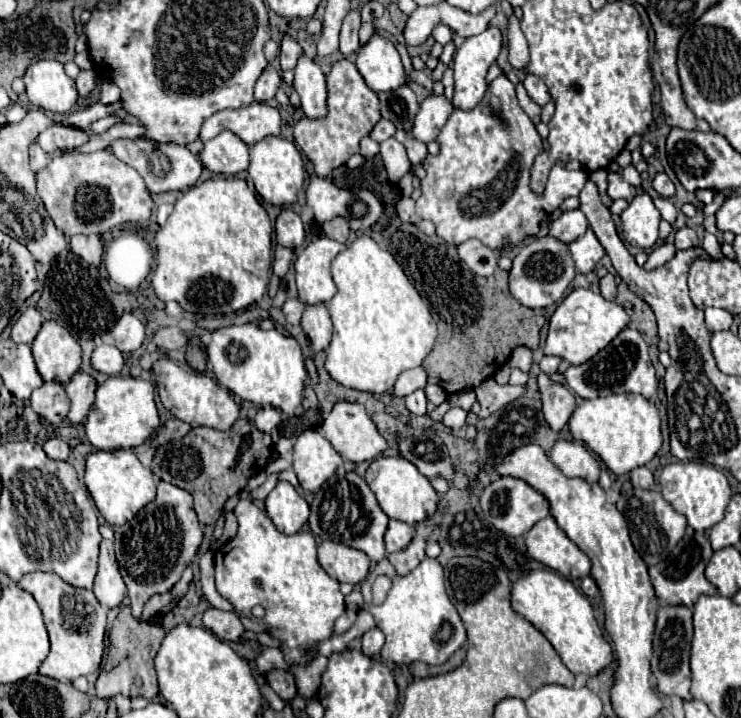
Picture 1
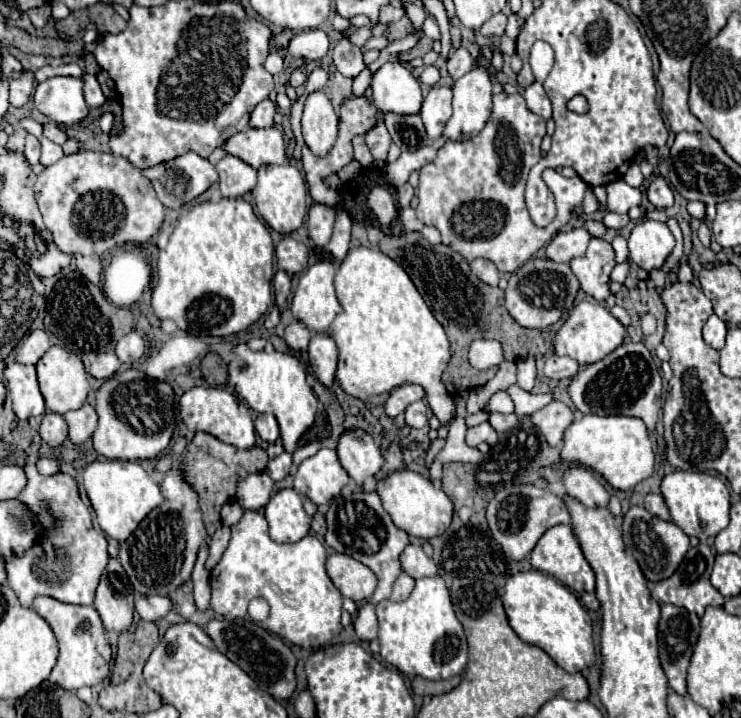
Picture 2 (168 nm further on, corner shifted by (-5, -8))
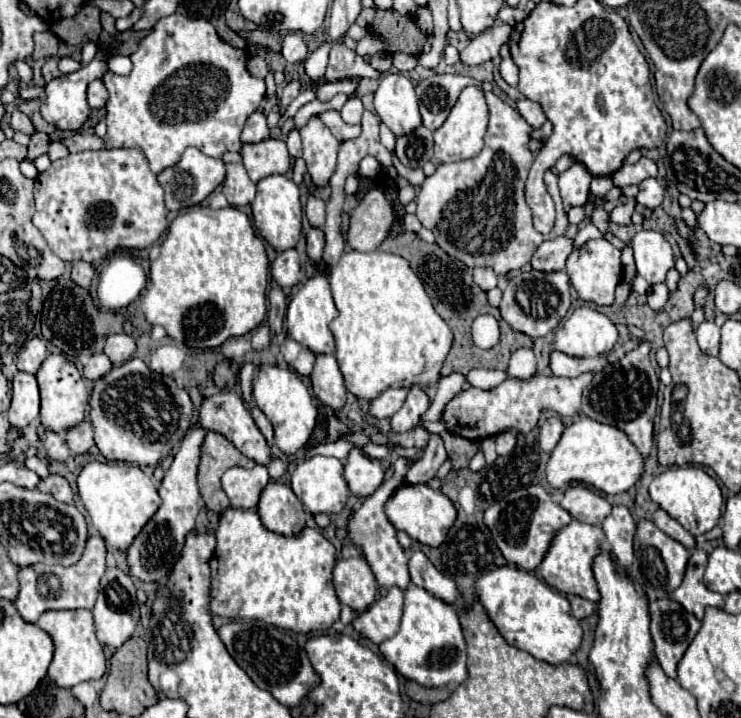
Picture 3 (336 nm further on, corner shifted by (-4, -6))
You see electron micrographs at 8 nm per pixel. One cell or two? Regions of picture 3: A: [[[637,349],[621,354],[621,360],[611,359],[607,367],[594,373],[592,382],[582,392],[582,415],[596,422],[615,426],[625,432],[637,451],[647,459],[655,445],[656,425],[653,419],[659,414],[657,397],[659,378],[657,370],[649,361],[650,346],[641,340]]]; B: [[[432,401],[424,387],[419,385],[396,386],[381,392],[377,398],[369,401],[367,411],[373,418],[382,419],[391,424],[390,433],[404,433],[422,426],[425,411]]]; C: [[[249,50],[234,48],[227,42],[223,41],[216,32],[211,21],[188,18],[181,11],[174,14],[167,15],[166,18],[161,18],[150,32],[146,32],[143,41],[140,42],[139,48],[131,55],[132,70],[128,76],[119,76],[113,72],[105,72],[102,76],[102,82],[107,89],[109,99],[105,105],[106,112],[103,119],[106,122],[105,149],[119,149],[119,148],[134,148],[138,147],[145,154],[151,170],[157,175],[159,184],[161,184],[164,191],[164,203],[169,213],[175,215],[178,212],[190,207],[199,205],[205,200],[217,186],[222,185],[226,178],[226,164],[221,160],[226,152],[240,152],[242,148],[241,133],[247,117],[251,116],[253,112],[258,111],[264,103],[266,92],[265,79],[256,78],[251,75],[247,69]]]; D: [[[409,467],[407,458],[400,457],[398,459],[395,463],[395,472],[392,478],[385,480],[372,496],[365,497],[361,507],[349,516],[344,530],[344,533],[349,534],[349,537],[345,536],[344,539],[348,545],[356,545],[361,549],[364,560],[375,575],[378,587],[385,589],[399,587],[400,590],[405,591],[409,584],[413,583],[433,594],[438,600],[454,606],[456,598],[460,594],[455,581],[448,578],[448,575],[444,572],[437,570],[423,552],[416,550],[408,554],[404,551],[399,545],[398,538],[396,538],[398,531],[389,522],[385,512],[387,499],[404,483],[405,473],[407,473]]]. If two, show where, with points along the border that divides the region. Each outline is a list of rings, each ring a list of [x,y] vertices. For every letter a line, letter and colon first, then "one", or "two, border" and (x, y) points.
A: one
B: two, border (408, 386), (404, 402), (387, 420)
C: two, border (219, 159), (207, 155), (196, 146), (189, 146), (177, 163), (163, 169), (157, 175)
D: two, border (409, 554), (407, 557), (407, 571), (411, 582)

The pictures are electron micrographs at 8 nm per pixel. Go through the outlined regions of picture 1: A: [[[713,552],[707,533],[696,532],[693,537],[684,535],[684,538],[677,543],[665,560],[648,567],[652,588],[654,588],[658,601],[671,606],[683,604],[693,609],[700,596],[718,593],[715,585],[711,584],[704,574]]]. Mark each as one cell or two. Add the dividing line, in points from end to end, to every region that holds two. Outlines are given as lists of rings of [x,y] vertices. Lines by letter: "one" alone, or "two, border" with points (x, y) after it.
A: one

